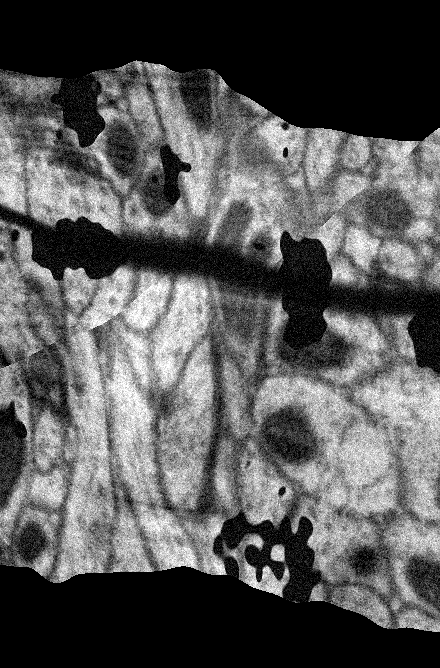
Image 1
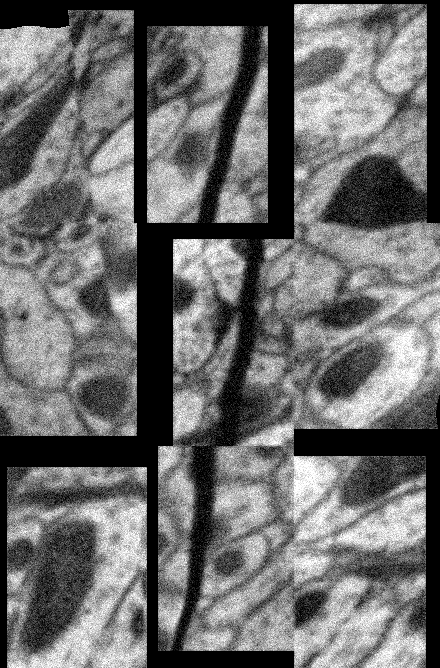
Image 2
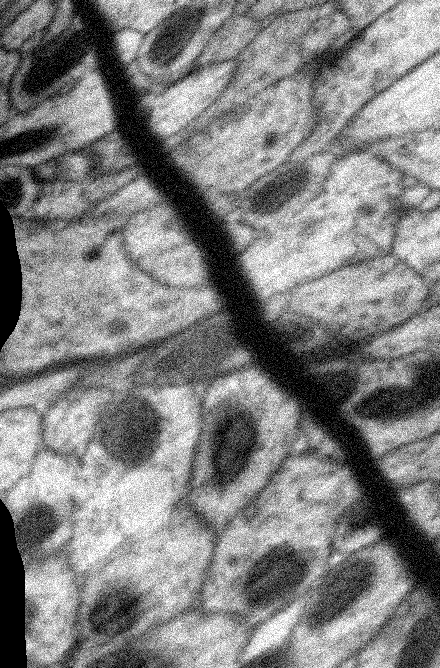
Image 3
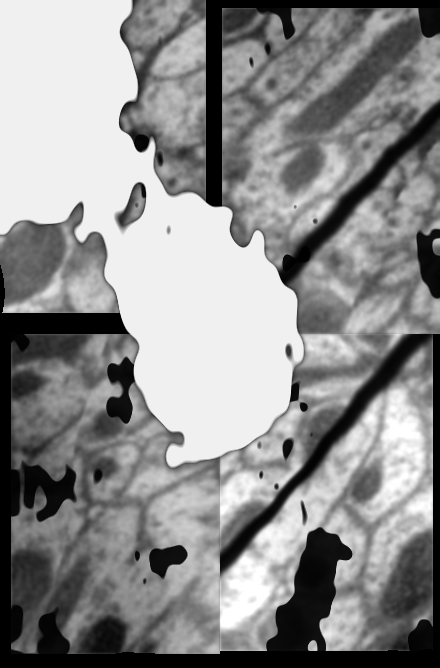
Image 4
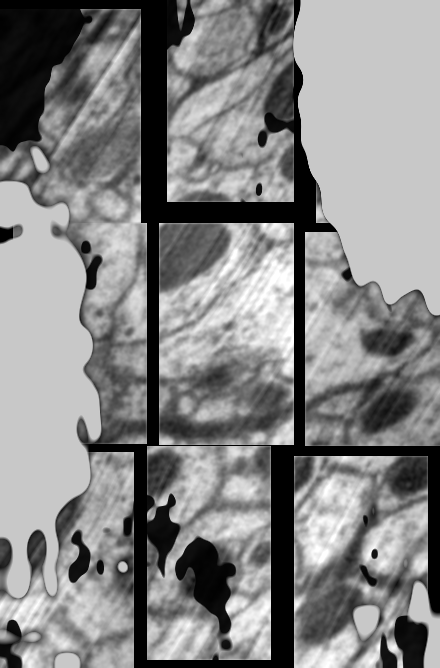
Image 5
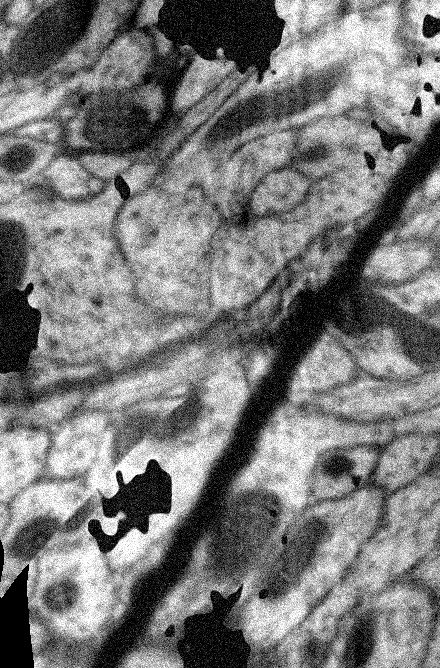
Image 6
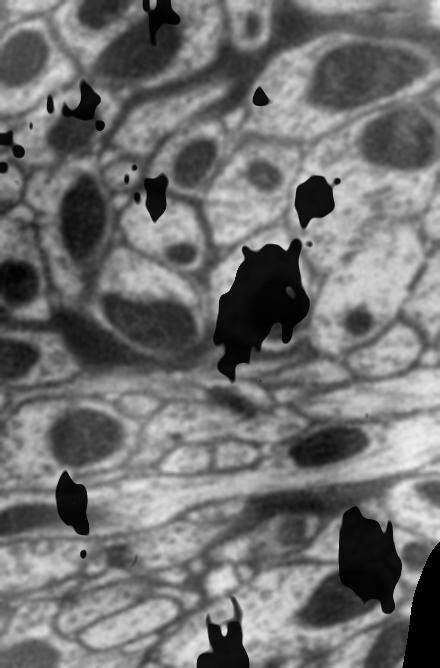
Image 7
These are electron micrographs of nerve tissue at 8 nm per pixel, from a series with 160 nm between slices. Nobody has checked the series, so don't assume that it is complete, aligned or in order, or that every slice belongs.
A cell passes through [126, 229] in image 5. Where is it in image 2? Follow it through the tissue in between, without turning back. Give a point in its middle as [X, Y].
[39, 352]

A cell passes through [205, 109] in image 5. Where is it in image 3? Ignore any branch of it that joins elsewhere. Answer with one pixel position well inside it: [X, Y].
[170, 109]

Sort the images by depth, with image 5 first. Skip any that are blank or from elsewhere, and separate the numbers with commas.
5, 2, 4, 6, 3, 1, 7

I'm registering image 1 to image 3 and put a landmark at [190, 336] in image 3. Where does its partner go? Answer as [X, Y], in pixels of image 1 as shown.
[235, 378]

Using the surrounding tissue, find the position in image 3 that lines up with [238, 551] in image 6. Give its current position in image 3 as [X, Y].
[248, 632]

